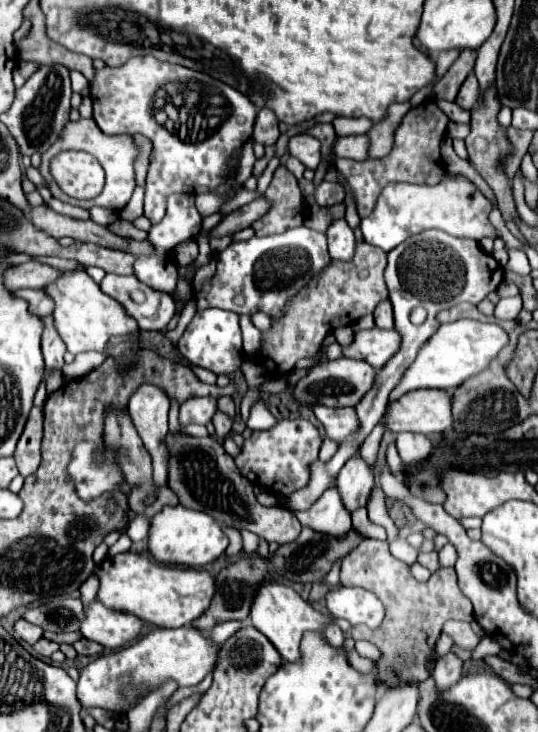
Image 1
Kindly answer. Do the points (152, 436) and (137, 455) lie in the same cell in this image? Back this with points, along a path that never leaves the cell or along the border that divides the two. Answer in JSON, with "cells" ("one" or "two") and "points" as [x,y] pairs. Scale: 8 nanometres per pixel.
{"cells":"two","points":[[127,410],[133,426],[137,429],[143,441],[144,447],[151,455],[156,485],[169,484]]}

